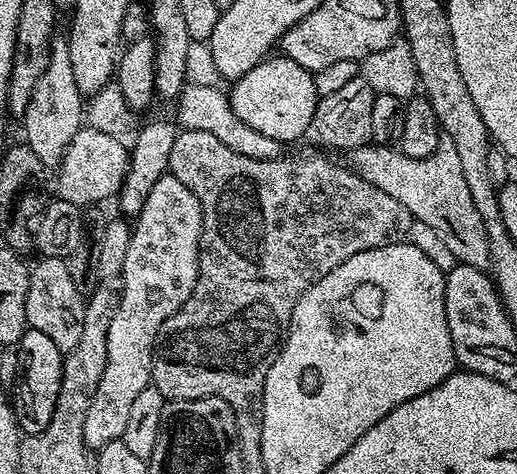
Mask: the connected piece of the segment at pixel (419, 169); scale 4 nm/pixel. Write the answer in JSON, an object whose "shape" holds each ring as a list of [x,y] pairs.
{"shape":[[[442,135],[435,154],[427,158],[407,158],[407,154],[396,147],[370,142],[348,153],[347,164],[357,175],[371,182],[371,186],[379,186],[379,190],[391,194],[395,202],[403,202],[414,220],[427,222],[447,245],[447,250],[451,250],[456,263],[488,269],[487,230],[483,230],[479,210],[475,210],[475,202],[471,202],[471,192],[463,179],[463,166],[451,138]]]}

